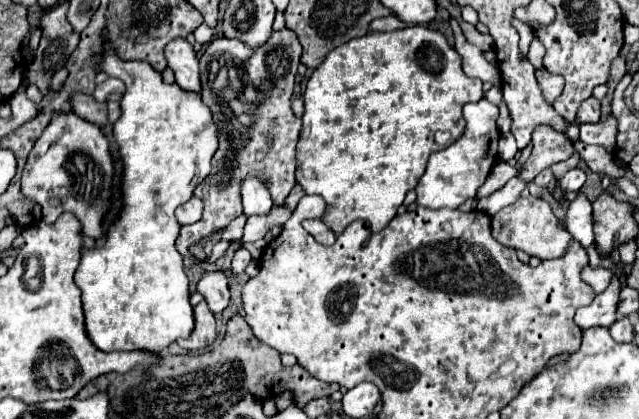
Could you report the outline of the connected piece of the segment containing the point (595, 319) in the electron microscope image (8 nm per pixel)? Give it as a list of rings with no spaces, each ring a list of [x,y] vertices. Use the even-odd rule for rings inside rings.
[[[618,278],[612,280],[610,288],[606,292],[596,294],[594,302],[586,308],[580,308],[576,312],[576,324],[586,330],[590,326],[612,326],[618,320],[618,294],[620,294]]]

